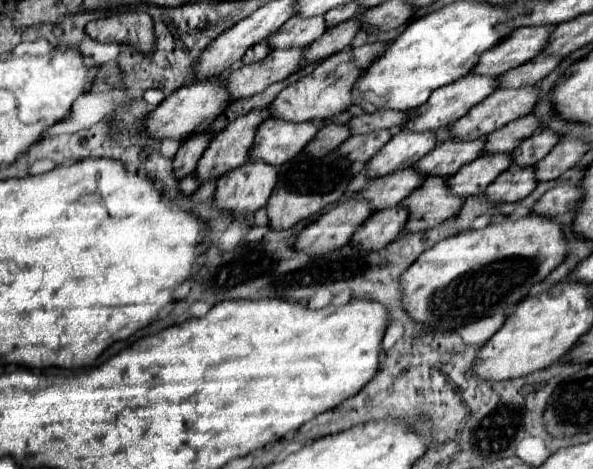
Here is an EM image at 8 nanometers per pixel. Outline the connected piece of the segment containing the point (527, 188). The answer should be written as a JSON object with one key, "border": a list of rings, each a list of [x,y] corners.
{"border":[[[511,165],[485,189],[485,195],[493,203],[521,201],[537,187],[537,183],[539,181],[535,177],[535,167]]]}

